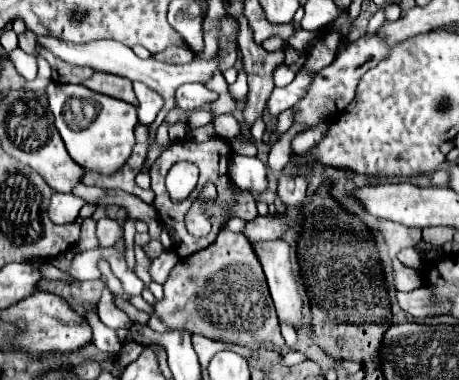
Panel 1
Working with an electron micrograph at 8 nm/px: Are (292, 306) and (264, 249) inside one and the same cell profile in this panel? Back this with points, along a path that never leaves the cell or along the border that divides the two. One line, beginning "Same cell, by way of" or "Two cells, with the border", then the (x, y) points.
Same cell, by way of (283, 287)

